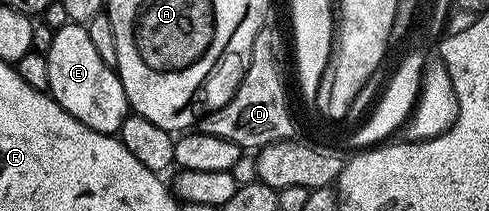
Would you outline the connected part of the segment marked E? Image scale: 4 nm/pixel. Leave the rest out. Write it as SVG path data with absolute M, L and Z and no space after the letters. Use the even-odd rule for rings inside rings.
M68 23L54 29L52 46L45 52L48 62L48 95L72 118L84 122L97 132L117 133L128 115L124 86L117 71L100 58L92 38L88 38L85 23Z

